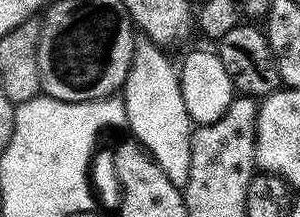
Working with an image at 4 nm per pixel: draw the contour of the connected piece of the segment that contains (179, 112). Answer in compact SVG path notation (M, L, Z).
M140 36L135 39L132 64L129 66L128 76L125 78L122 99L126 110L126 126L132 132L131 137L141 143L157 159L162 171L168 176L168 180L182 188L185 187L191 170L191 136L194 124L184 106L179 71L175 63L172 64L165 54L167 53L155 45L150 38Z

